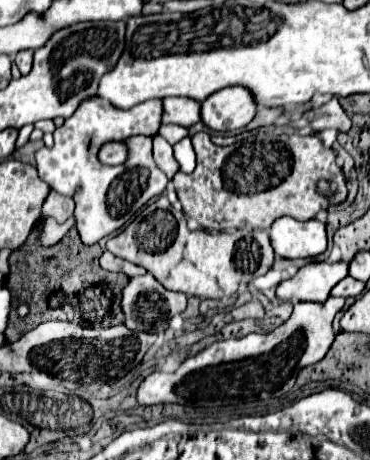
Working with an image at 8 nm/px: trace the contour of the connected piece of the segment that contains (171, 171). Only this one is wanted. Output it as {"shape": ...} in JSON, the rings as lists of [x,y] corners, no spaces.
{"shape":[[[159,135],[153,137],[153,159],[157,167],[171,179],[179,171],[179,163],[173,157],[173,147]]]}

